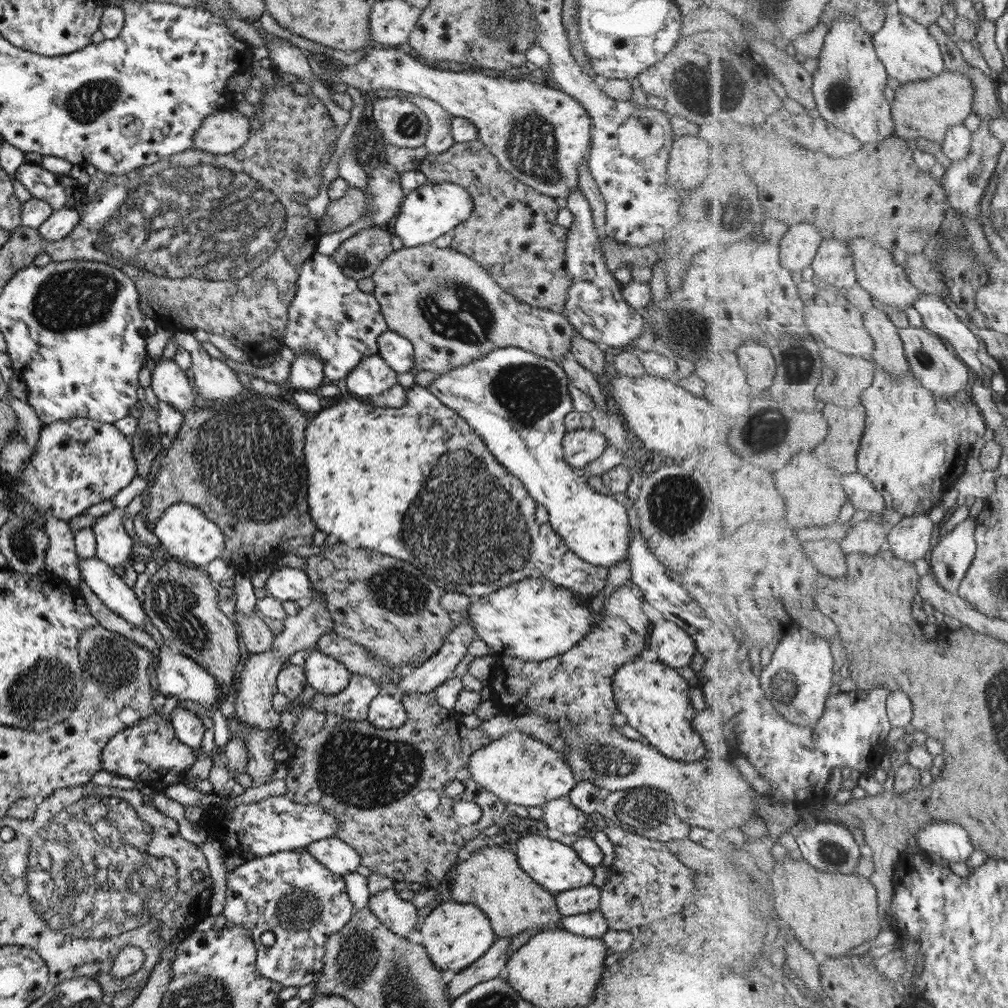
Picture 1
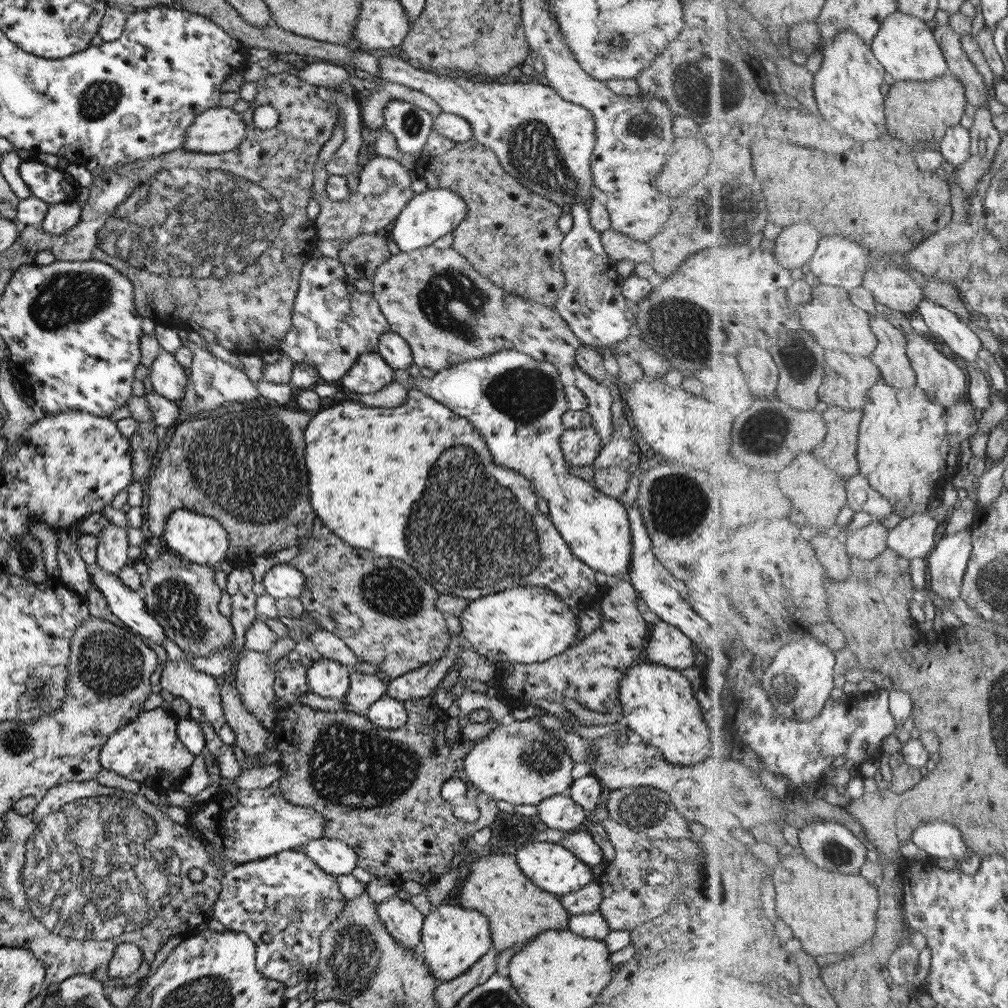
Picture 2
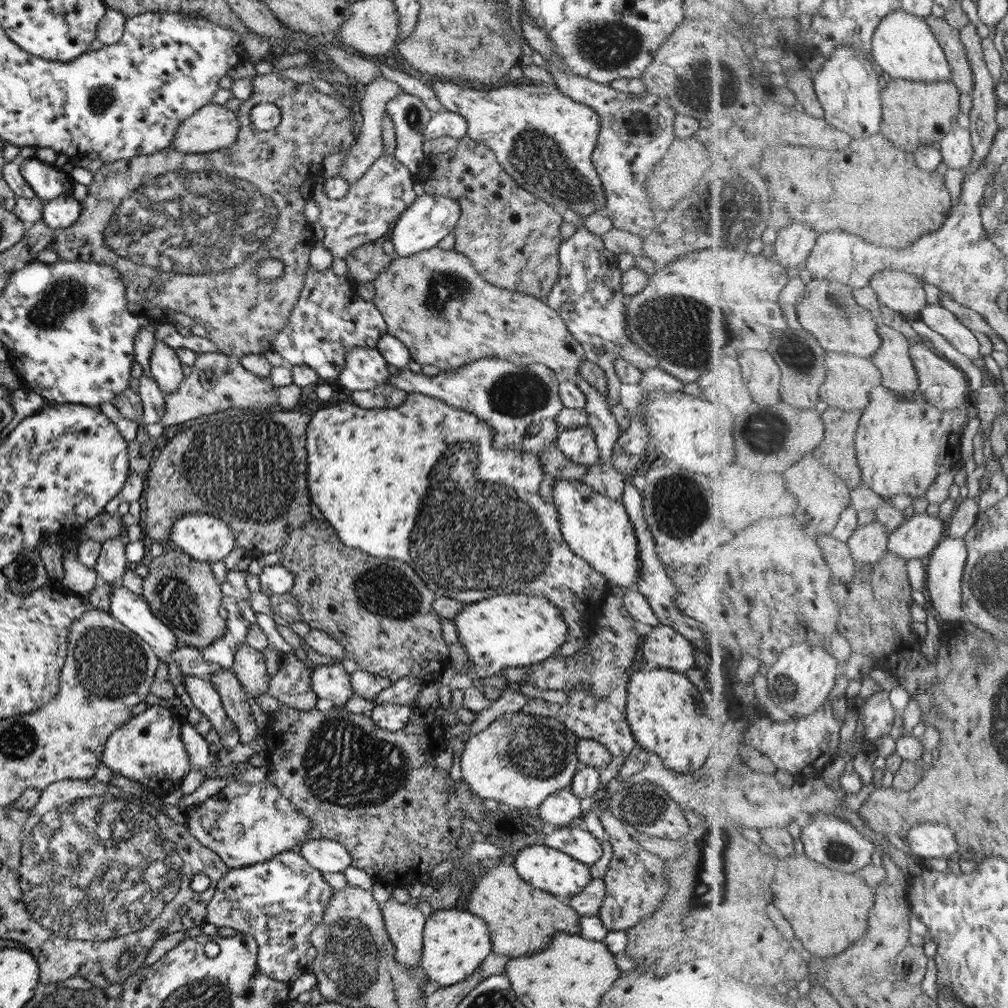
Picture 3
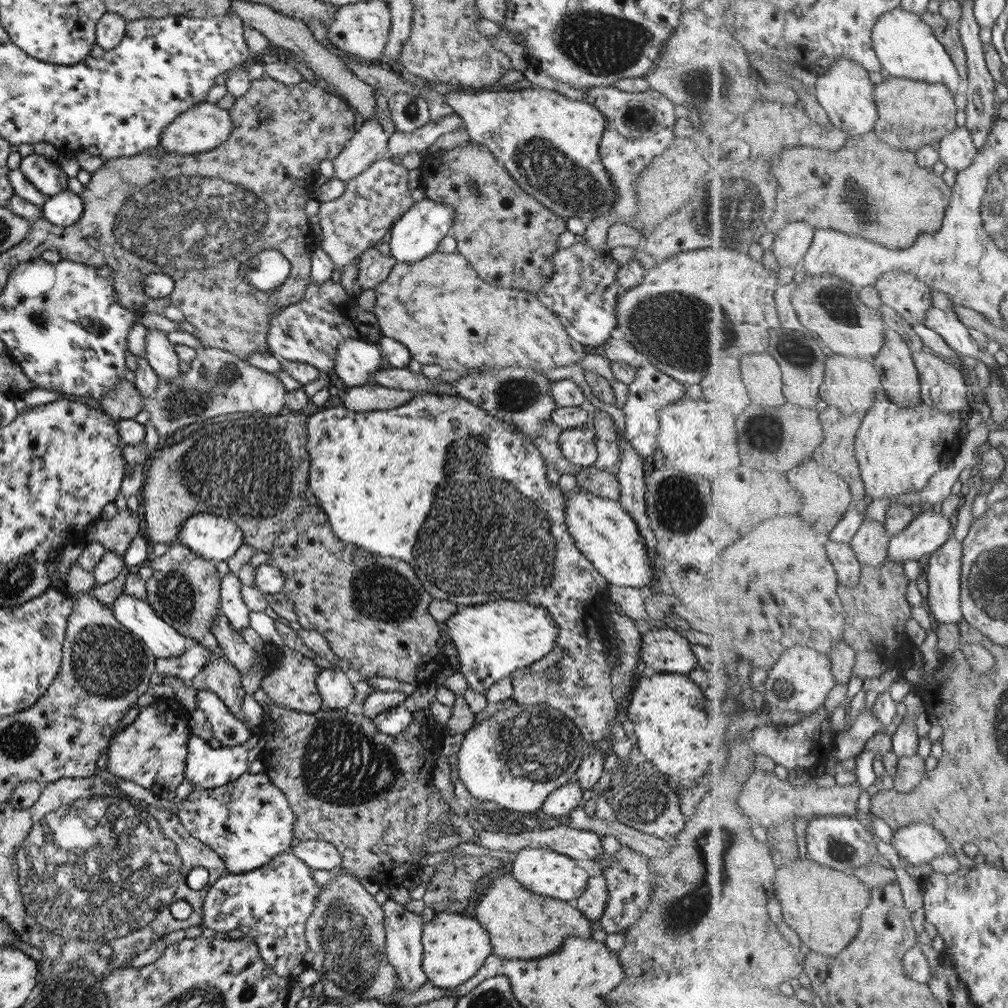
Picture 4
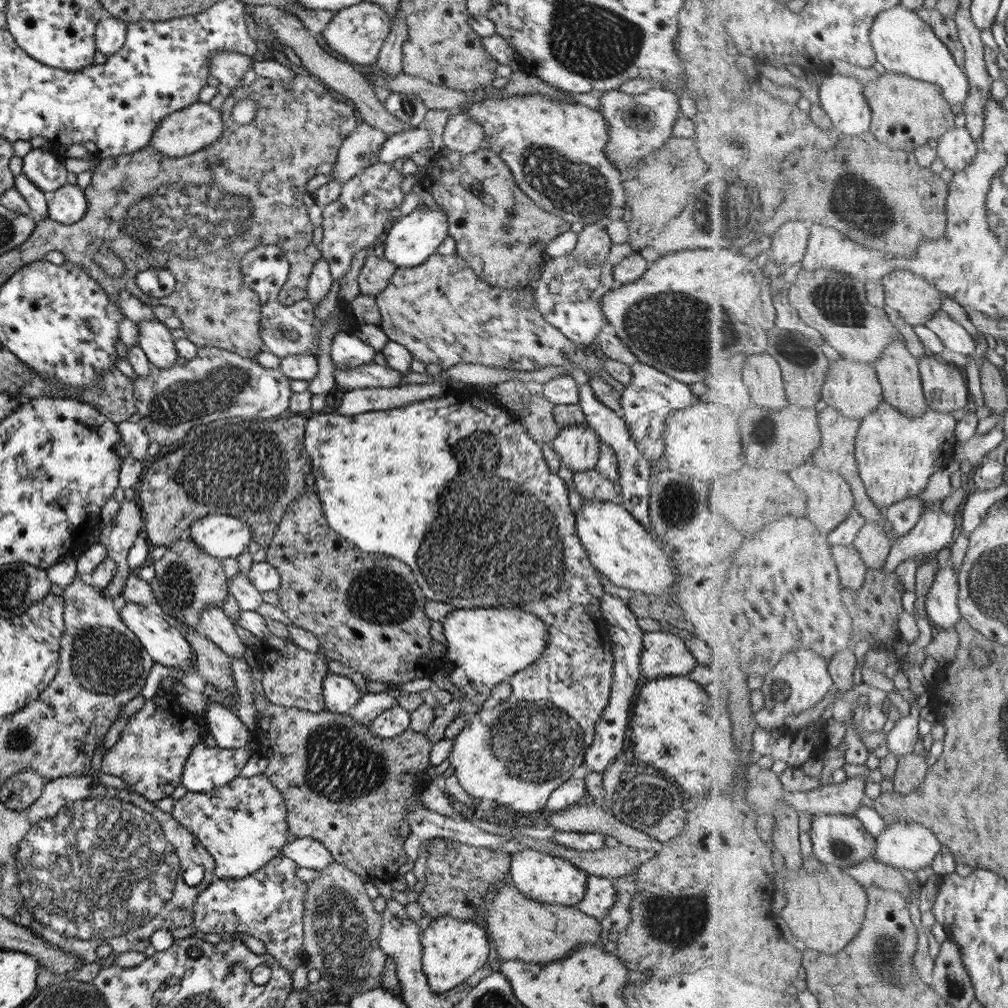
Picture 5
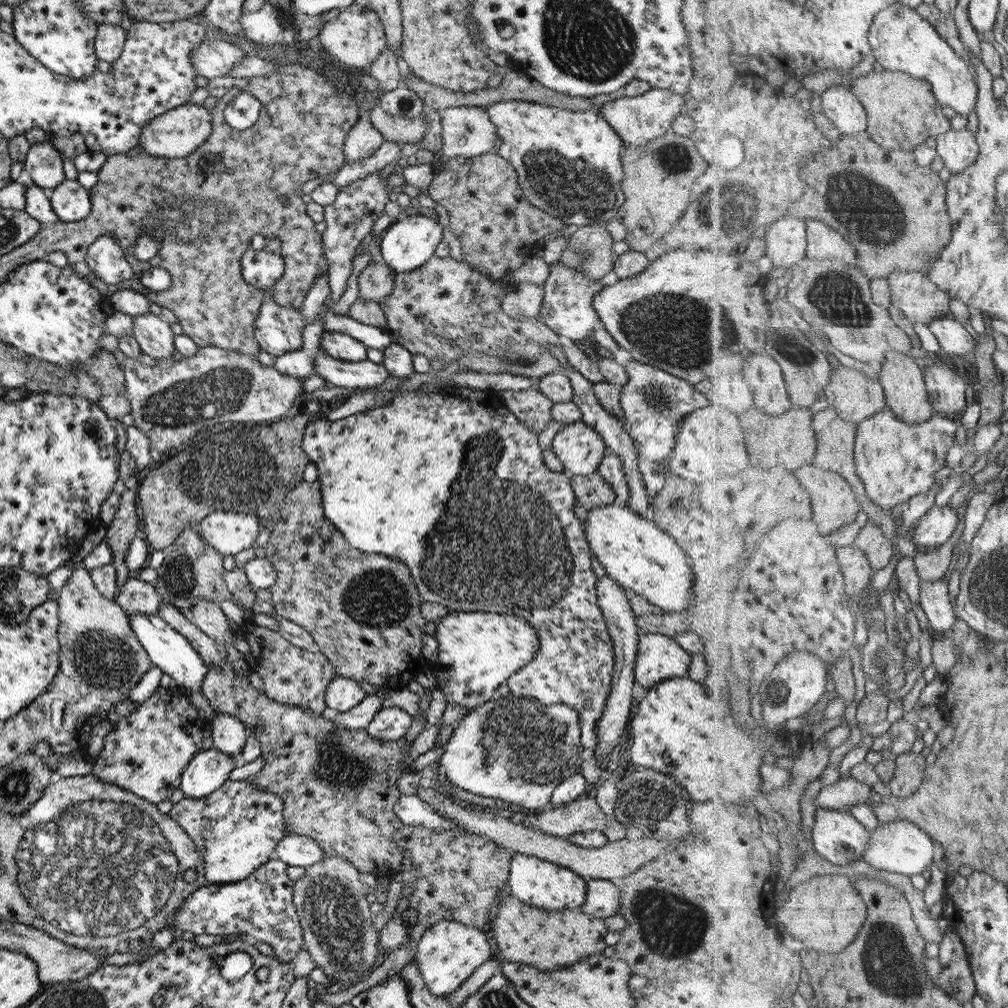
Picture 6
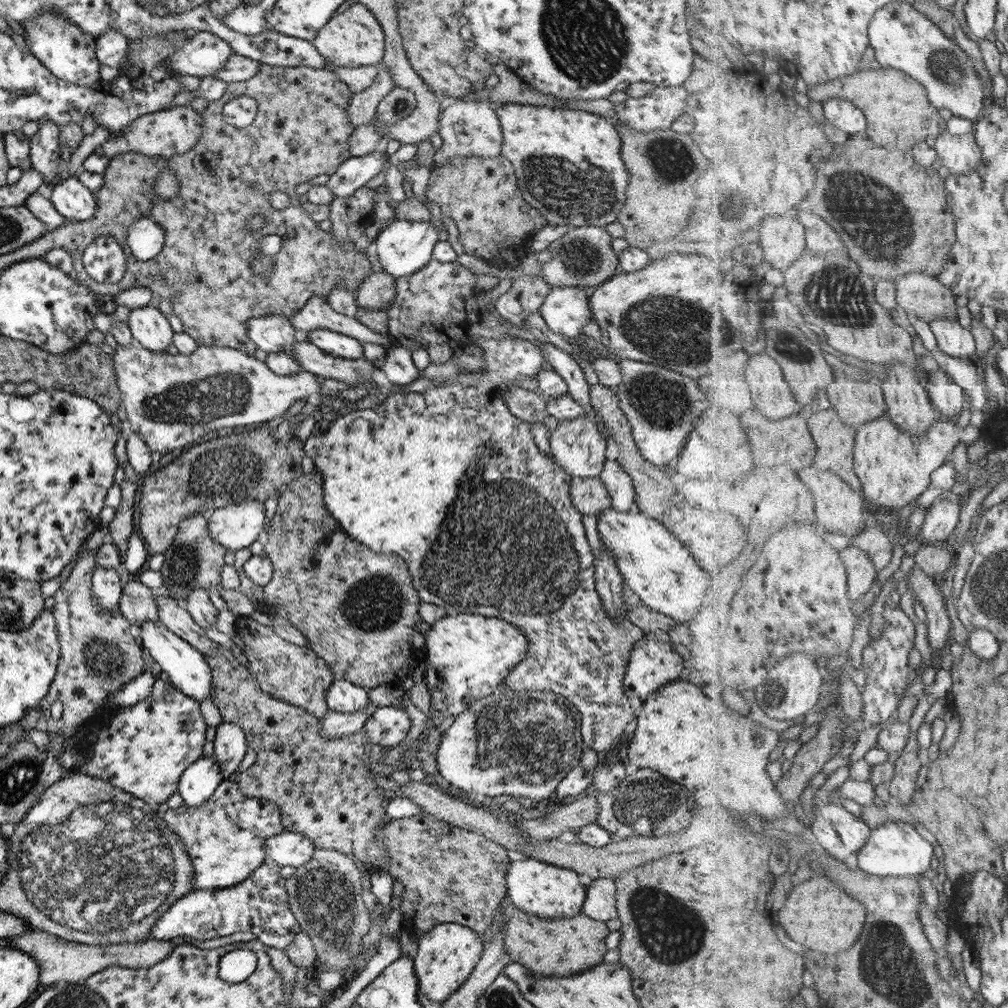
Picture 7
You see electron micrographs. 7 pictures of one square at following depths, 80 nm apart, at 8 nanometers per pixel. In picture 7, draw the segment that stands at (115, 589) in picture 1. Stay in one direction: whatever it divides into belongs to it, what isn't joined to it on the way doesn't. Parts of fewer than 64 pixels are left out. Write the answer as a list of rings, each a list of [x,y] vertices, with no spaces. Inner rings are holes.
[[[143,621],[139,626],[140,646],[153,658],[154,662],[159,664],[159,670],[167,674],[168,682],[179,692],[185,694],[188,698],[201,702],[206,698],[213,698],[212,682],[213,675],[210,672],[209,665],[205,662],[204,656],[195,650],[188,642],[185,642],[179,635],[173,631],[167,630],[164,624],[157,621]]]

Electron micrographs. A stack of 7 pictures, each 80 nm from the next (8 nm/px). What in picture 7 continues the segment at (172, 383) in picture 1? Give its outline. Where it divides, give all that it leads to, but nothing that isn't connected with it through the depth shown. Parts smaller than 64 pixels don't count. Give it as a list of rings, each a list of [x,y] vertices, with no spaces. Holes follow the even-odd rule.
[[[146,305],[130,309],[126,324],[134,342],[147,350],[164,351],[171,344],[174,332],[159,309]]]

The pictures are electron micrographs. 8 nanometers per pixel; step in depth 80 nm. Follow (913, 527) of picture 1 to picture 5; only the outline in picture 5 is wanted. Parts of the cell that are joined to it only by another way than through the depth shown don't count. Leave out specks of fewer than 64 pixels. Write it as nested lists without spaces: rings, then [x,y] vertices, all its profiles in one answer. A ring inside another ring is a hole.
[[[925,510],[915,528],[904,537],[898,537],[892,545],[887,564],[882,570],[889,574],[907,559],[920,560],[931,552],[938,553],[953,540],[955,536],[953,530],[955,530],[955,524],[951,515],[941,510],[938,512]]]

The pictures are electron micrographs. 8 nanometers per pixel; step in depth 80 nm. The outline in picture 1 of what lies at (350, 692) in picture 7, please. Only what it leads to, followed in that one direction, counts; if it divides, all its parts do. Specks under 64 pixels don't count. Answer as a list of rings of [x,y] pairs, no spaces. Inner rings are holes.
[[[317,649],[308,654],[302,669],[306,684],[326,695],[343,690],[352,675],[340,662]]]

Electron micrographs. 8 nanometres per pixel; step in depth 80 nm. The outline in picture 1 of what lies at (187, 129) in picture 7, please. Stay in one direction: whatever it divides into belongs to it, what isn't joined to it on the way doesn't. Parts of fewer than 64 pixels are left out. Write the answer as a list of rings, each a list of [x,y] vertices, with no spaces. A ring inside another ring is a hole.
[[[233,107],[208,114],[195,131],[193,148],[209,154],[229,154],[237,150],[248,139],[248,119]]]

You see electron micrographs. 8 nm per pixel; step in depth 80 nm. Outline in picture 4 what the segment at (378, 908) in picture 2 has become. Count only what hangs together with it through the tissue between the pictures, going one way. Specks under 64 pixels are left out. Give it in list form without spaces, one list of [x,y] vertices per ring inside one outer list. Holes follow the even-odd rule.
[[[387,899],[385,904],[380,905],[383,914],[383,930],[385,937],[385,950],[387,961],[399,977],[401,988],[413,991],[419,988],[426,980],[426,976],[421,968],[422,944],[420,941],[422,935],[422,918],[407,912],[403,905]]]

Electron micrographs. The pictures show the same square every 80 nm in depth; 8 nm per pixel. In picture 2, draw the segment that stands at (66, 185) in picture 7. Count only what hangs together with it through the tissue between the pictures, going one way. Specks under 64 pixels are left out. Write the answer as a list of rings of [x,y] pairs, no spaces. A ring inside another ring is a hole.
[[[75,201],[49,204],[39,226],[49,234],[61,234],[73,228],[81,217],[81,207]]]

